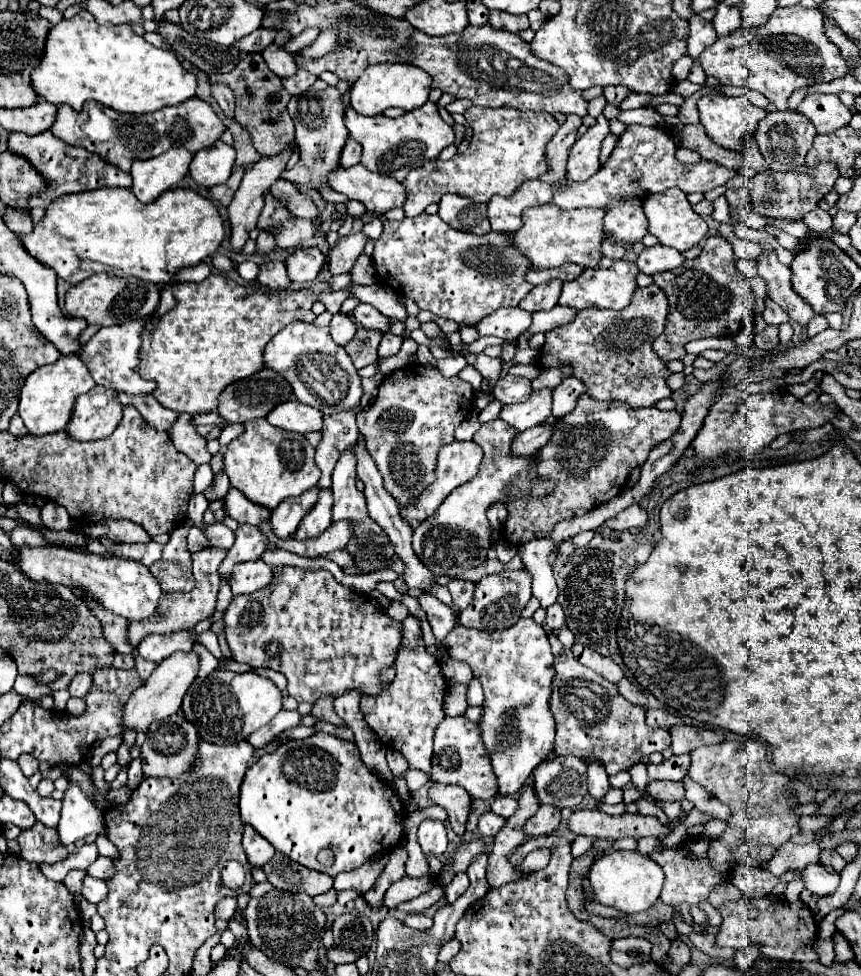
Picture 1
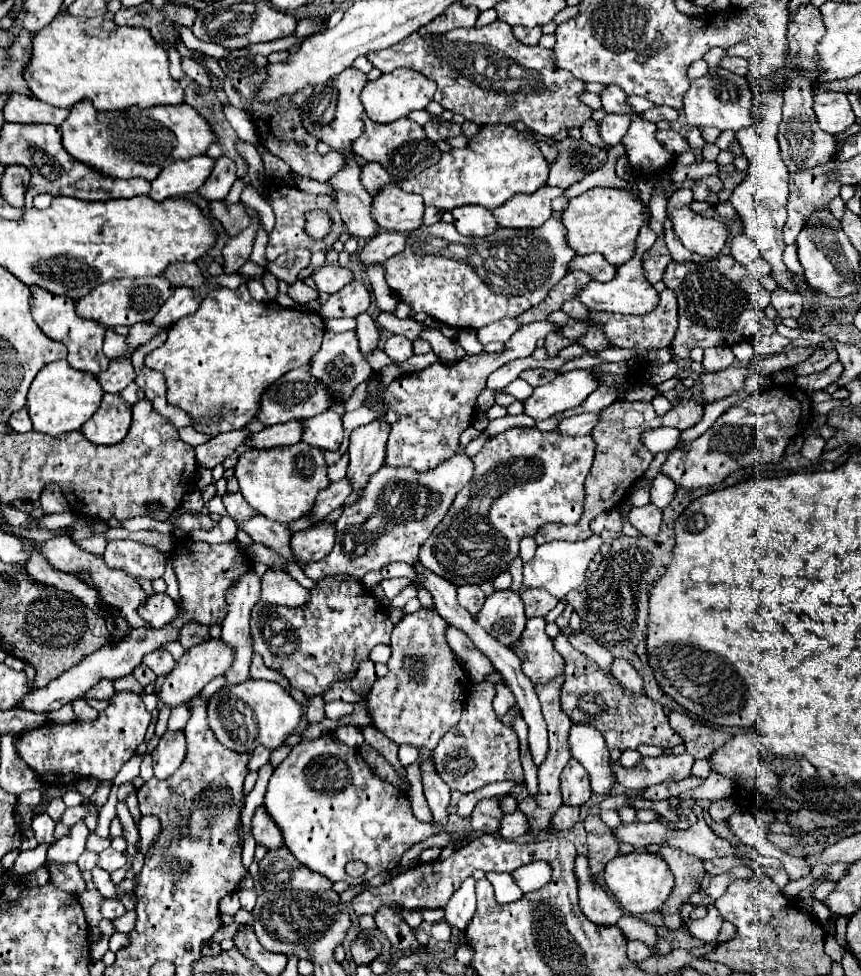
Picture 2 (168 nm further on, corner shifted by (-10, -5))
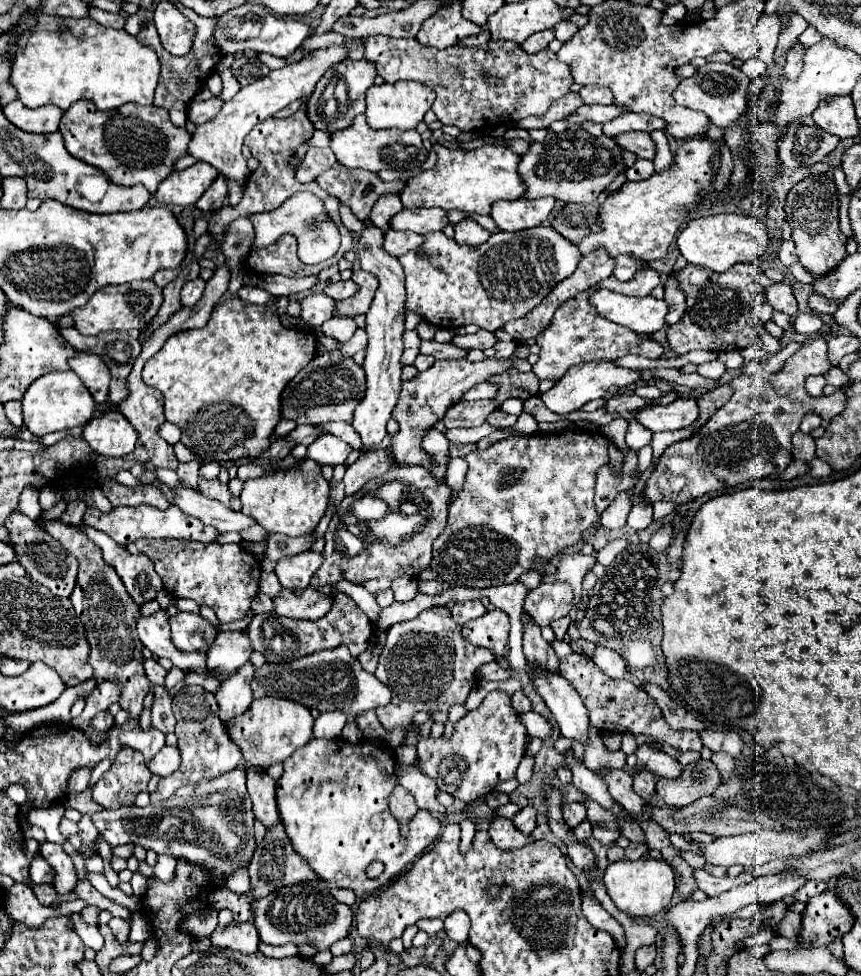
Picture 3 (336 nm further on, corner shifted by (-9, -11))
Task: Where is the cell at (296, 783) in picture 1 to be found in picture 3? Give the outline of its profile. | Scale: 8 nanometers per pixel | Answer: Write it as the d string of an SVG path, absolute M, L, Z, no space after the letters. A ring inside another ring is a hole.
M311 738L303 748L295 750L285 760L285 772L277 780L277 808L293 850L311 866L311 870L321 880L329 882L331 886L351 888L359 898L373 892L375 888L391 880L395 874L405 870L419 854L423 854L429 846L435 844L441 830L441 822L431 816L431 812L419 810L417 816L409 822L409 836L401 836L399 822L389 810L389 794L397 784L395 766L395 756L371 742L351 746L343 738ZM375 860L381 860L385 864L385 872L379 878L369 880L365 876L365 868Z

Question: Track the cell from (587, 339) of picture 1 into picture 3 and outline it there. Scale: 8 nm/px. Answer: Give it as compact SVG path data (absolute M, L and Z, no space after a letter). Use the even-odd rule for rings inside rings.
M669 280L665 282L665 302L669 306L669 312L667 312L667 318L665 318L665 324L671 326L671 324L677 324L685 312L685 296L683 292L679 290L679 286L675 284L675 280Z

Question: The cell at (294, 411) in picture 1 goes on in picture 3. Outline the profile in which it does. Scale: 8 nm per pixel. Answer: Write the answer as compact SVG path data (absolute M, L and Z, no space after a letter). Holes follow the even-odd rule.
M323 434L313 444L309 444L307 458L315 460L319 464L337 466L337 464L343 464L347 460L349 450L351 450L351 446L347 442L343 442L341 438L331 436L331 434Z

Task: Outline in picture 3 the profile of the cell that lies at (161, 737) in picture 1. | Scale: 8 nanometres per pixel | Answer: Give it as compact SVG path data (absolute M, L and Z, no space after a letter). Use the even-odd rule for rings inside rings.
M163 746L157 752L157 756L147 764L147 768L151 770L151 774L155 774L159 778L165 778L165 776L173 774L175 768L179 768L179 762L181 762L179 748L175 748L175 746Z

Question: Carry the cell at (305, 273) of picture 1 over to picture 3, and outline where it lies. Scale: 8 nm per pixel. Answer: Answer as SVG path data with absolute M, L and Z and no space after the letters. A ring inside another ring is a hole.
M339 280L339 282L327 284L323 292L325 292L327 296L335 298L335 300L343 300L343 298L347 298L347 296L353 296L353 294L355 294L355 288L357 288L357 284L355 284L353 280Z

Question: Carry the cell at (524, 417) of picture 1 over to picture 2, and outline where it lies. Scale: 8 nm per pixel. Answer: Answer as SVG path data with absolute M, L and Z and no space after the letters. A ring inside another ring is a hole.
M570 370L566 374L558 374L550 384L538 386L532 392L532 396L524 402L526 414L534 420L552 418L554 414L582 404L598 386L600 382L590 370Z

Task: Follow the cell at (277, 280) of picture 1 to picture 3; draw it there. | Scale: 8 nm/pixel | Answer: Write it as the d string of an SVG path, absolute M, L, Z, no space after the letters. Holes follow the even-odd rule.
M309 294L301 300L301 320L307 326L319 326L333 316L335 300L327 294Z

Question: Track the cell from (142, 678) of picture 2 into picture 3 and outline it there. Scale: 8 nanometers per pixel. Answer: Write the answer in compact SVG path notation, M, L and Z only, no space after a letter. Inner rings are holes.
M151 686L153 708L151 708L151 726L163 734L173 732L175 716L171 712L171 698L163 686Z

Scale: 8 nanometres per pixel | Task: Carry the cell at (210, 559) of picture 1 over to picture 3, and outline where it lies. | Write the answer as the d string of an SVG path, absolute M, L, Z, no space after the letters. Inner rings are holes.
M137 540L127 546L133 554L147 554L157 574L163 578L165 590L177 598L191 598L197 604L207 604L217 614L219 622L243 620L251 602L259 592L261 564L255 554L245 550L241 544L203 544L187 540Z

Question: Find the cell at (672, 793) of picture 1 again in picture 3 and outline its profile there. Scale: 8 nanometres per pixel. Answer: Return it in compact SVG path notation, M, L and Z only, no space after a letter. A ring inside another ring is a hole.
M701 760L695 766L687 766L679 780L659 778L655 792L667 806L683 808L703 796L715 794L719 784L721 784L721 778L715 764Z

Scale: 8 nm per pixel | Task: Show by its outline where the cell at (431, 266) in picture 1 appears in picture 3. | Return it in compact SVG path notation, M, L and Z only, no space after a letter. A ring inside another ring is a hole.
M551 226L521 232L493 232L481 246L461 246L443 232L429 232L425 242L399 258L405 270L405 310L415 312L437 328L459 328L477 324L497 332L507 322L523 318L567 276L581 260L573 242Z

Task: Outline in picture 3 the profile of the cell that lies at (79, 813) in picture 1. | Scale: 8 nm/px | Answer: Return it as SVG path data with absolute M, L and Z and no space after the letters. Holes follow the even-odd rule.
M35 858L31 862L31 880L37 884L49 884L53 880L55 872L51 868L51 864L47 864L47 860L43 858Z

